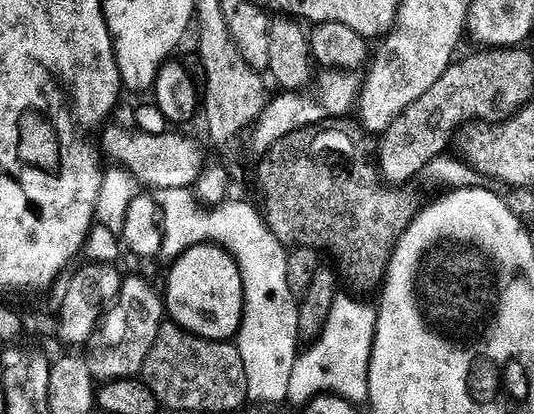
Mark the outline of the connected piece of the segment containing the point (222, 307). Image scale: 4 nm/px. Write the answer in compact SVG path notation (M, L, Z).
M205 242L189 248L171 265L165 289L199 289L201 297L211 307L211 339L234 340L243 324L243 282L231 253L214 243Z

